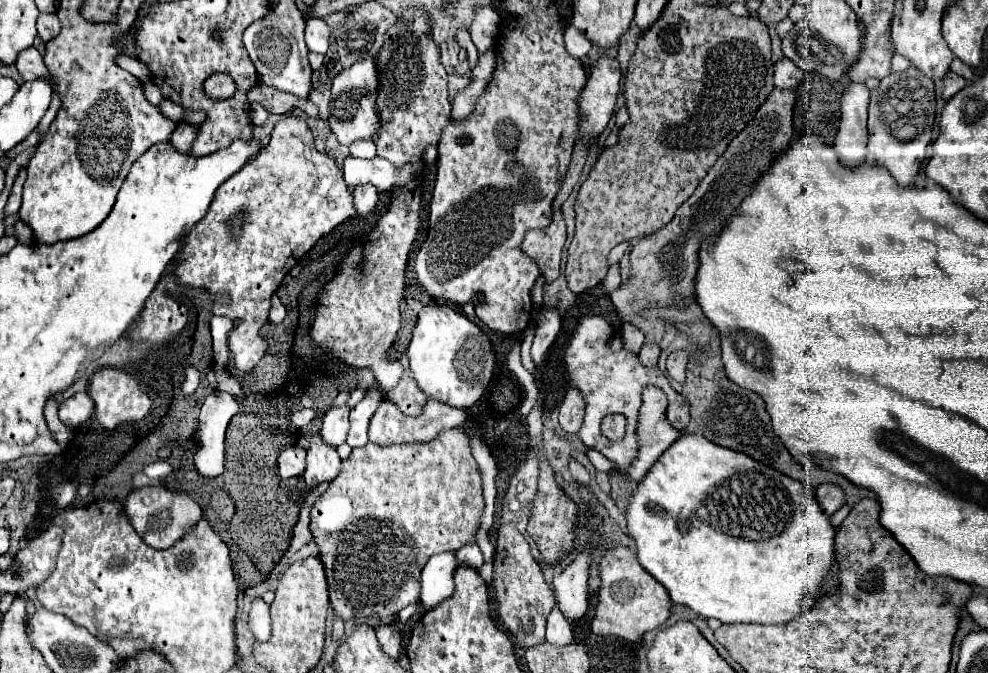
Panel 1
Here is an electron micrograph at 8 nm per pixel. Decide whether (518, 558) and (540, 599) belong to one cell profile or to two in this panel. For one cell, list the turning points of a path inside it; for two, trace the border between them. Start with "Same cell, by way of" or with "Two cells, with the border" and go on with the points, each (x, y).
Same cell, by way of (536, 576)

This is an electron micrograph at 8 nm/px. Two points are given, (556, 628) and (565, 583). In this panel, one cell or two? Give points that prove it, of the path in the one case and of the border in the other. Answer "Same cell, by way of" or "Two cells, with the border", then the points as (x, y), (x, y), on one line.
Two cells, with the border (556, 608), (559, 608), (559, 611), (563, 614), (564, 620), (567, 620), (568, 624), (571, 624), (573, 627), (575, 627)

